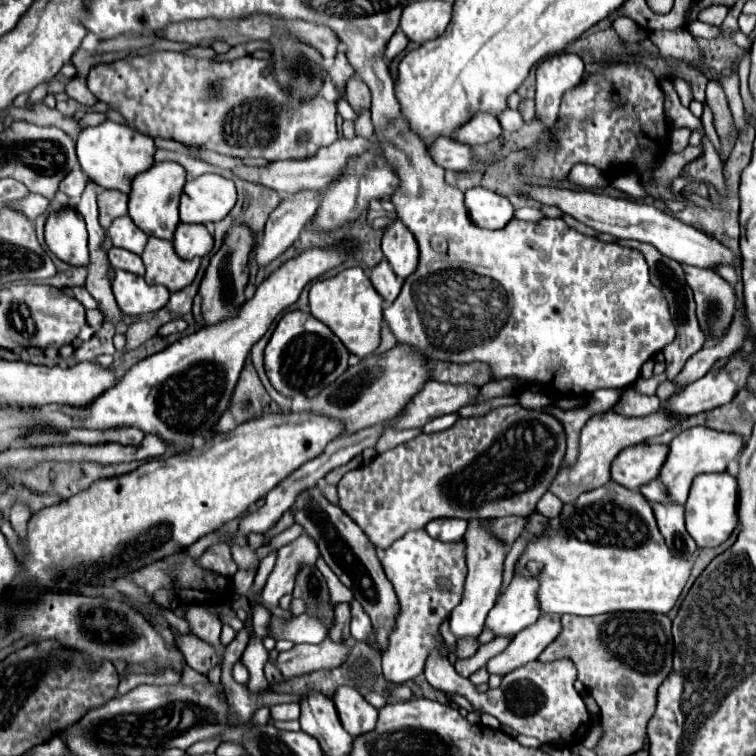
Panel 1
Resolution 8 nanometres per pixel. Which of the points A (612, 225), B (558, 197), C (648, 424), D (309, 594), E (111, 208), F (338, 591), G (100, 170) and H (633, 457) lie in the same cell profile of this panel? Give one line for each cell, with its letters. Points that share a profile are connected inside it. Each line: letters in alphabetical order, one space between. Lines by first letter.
A B
C
D
E
F
G
H

